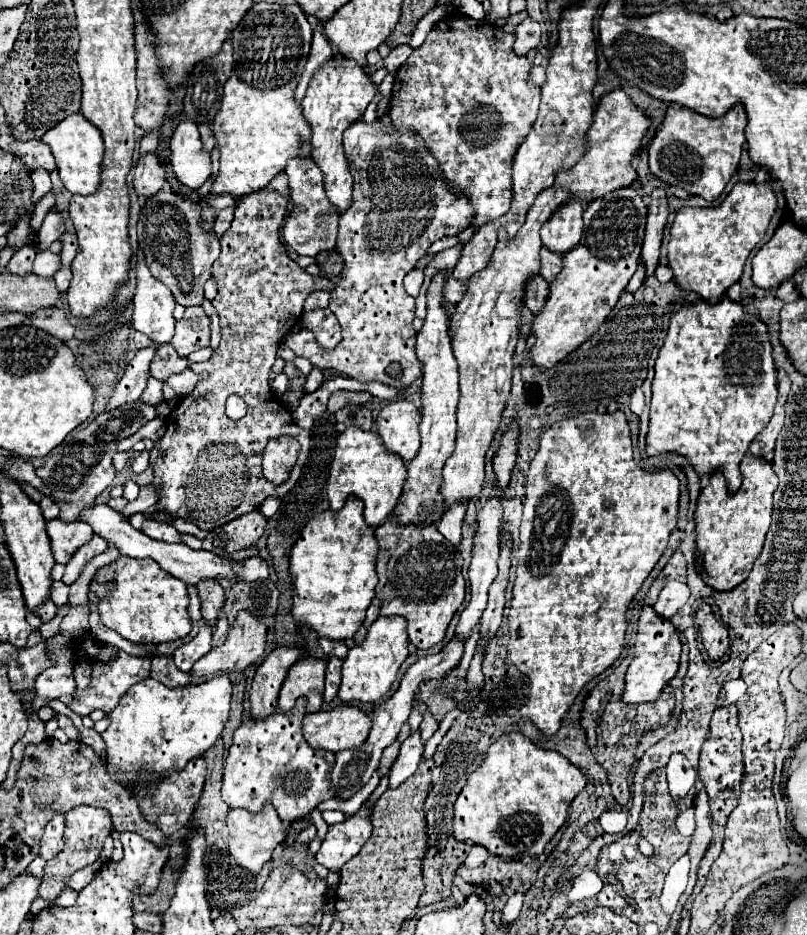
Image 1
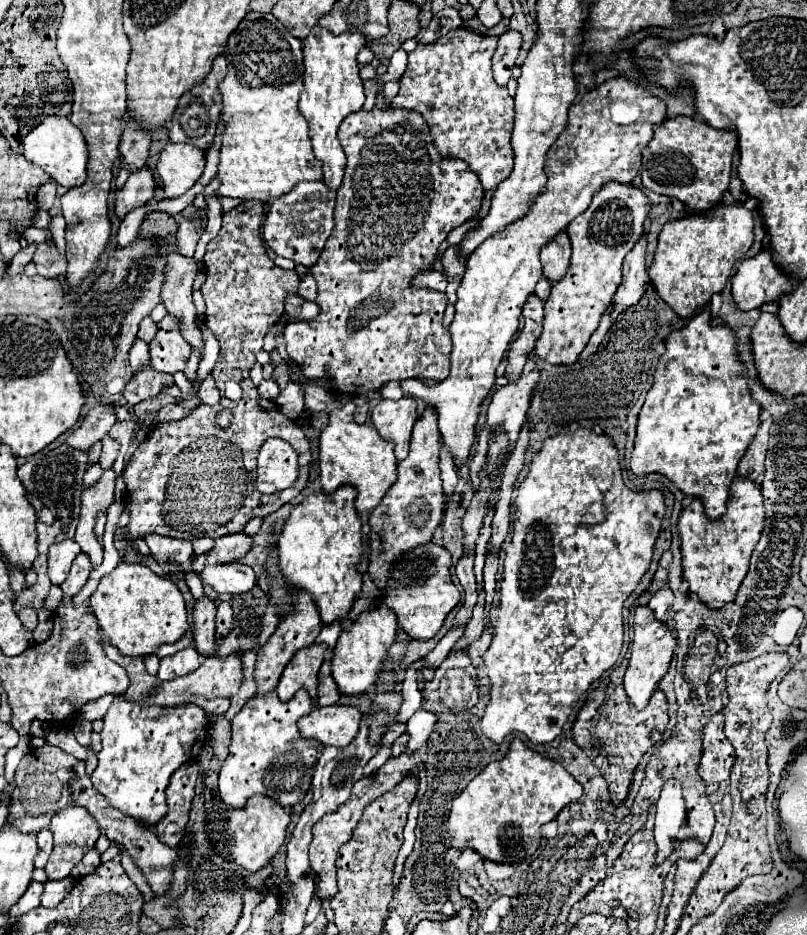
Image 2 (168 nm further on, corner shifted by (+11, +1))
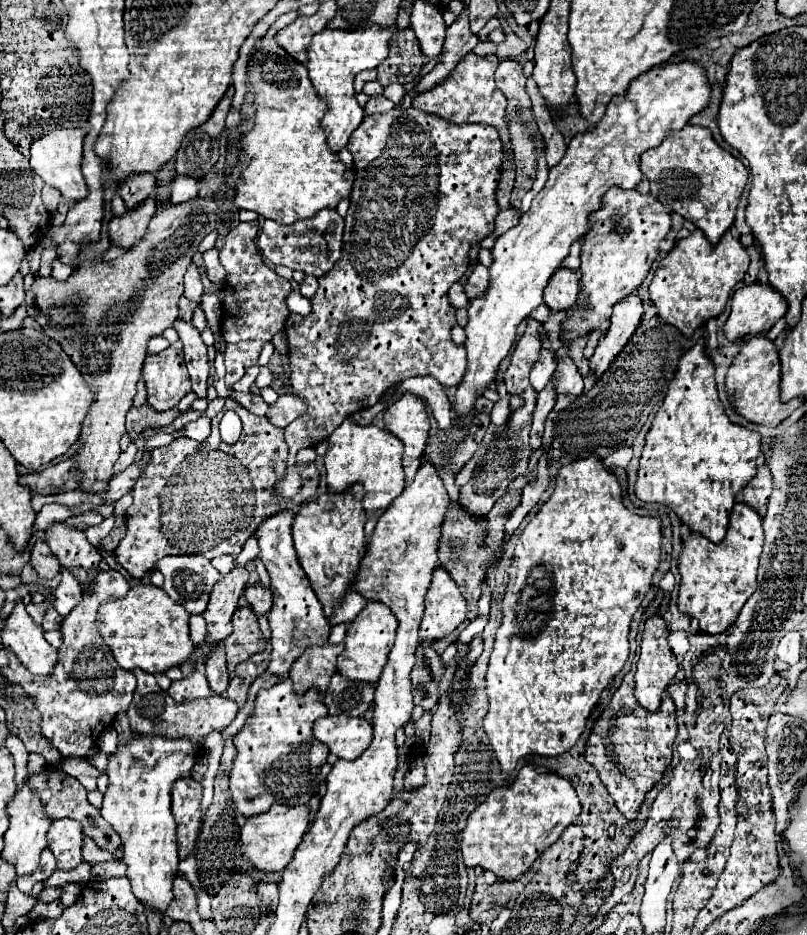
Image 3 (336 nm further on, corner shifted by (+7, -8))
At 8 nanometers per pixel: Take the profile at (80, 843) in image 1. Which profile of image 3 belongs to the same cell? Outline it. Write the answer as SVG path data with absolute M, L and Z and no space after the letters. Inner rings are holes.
M56 819L48 829L48 847L52 849L58 869L72 871L82 863L84 833L74 819Z

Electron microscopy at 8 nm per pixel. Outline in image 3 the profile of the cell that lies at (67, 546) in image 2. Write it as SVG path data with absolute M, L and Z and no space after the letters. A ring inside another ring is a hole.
M62 567L62 581L54 591L54 609L64 617L70 613L70 609L80 603L80 583L76 583L76 575L72 575L66 567Z

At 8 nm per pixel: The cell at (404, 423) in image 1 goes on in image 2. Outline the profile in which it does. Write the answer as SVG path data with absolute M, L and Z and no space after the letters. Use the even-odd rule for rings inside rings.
M404 396L400 400L380 400L372 410L372 424L380 432L384 440L392 440L396 444L396 458L404 460L408 456L410 434L416 414L416 400L412 396Z

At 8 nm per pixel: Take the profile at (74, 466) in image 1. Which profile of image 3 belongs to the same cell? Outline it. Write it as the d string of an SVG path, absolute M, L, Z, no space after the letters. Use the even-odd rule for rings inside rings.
M38 539L32 547L32 557L30 557L32 567L38 571L42 579L54 579L60 573L60 561L56 555L48 551L48 545L44 539Z

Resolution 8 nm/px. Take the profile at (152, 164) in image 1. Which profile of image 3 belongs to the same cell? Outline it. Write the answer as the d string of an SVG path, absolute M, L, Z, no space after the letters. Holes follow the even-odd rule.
M152 197L152 199L146 199L146 203L138 207L138 211L126 211L124 215L114 217L108 223L112 243L124 249L130 249L132 245L136 245L142 239L148 227L148 221L152 219L154 213L156 213L156 201Z

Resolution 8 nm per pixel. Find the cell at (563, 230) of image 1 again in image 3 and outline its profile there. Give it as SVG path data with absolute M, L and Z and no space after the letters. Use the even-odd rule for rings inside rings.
M558 267L544 287L544 303L550 309L570 309L578 297L578 273L568 267Z

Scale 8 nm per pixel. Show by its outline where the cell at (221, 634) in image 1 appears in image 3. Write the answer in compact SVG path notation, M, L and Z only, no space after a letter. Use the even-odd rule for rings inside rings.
M242 605L232 615L232 635L224 639L224 651L226 651L226 665L230 675L234 675L234 669L238 663L246 661L252 653L258 653L264 649L264 637L258 629L258 621L254 611L248 605Z

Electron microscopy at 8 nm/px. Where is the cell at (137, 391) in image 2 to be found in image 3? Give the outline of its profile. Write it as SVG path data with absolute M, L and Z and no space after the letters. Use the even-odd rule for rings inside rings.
M146 403L142 407L132 407L126 415L126 431L130 435L130 439L134 441L136 435L144 429L144 427L160 427L160 425L168 425L176 419L176 415L180 413L178 407L172 407L172 411L152 411L152 407L148 407Z

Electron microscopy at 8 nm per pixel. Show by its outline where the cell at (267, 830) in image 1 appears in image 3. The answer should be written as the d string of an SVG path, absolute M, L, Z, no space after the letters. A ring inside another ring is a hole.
M274 803L266 813L248 817L246 825L240 831L240 841L244 847L244 855L250 859L256 871L260 873L272 873L272 871L282 871L296 847L302 841L302 835L306 833L308 827L308 805L298 805L298 807L288 807L288 805L278 805Z

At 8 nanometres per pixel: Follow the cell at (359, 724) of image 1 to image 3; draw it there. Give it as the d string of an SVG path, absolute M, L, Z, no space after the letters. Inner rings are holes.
M322 717L312 727L318 741L340 759L360 757L372 741L372 725L364 717Z

